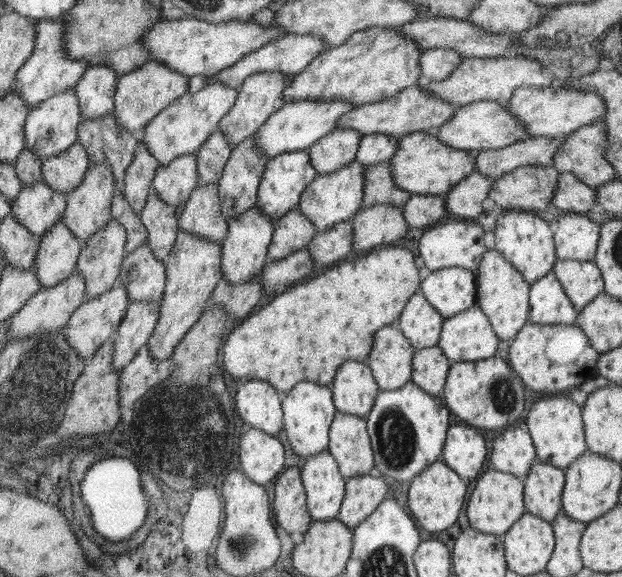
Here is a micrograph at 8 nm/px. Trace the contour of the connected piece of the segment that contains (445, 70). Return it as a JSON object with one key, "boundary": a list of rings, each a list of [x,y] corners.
{"boundary":[[[452,48],[422,49],[421,76],[426,81],[446,81],[463,59],[464,56]]]}

